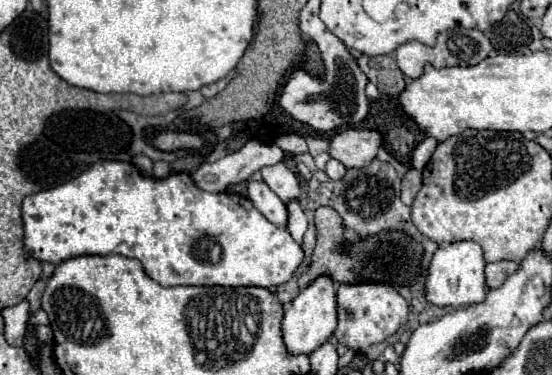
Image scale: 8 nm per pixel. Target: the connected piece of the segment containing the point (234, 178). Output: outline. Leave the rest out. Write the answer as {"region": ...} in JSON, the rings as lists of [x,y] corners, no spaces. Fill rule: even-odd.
{"region":[[[250,140],[240,150],[224,156],[218,162],[202,164],[194,174],[194,182],[208,192],[224,192],[226,186],[238,184],[250,178],[252,172],[274,166],[284,160],[284,152],[276,144],[264,144],[260,140]]]}

